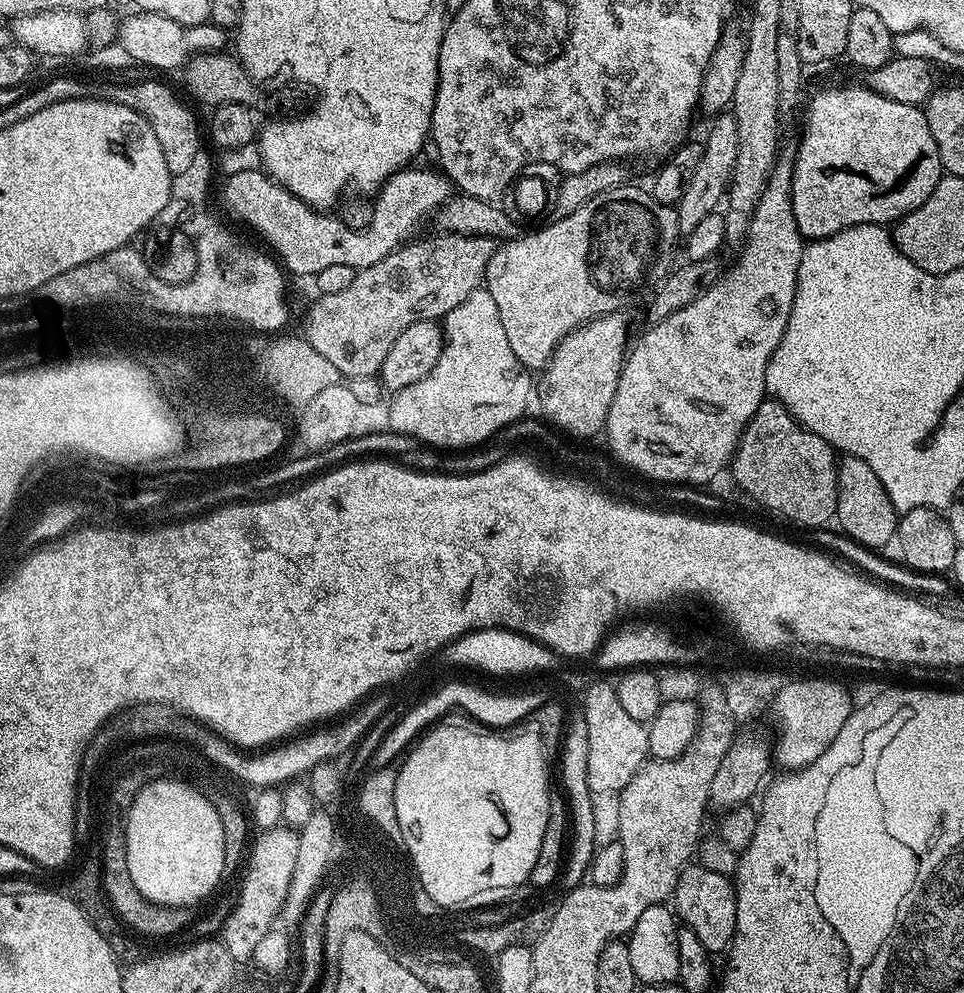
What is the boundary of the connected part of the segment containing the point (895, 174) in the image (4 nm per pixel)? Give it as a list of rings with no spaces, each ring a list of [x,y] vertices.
[[[863,83],[852,84],[849,88],[832,88],[829,92],[820,92],[808,104],[808,117],[804,120],[804,137],[800,140],[800,149],[794,152],[792,161],[792,209],[794,210],[794,222],[798,222],[798,230],[805,241],[821,240],[827,236],[838,234],[850,226],[862,226],[863,224],[895,225],[906,214],[918,210],[930,194],[934,194],[934,186],[938,186],[942,169],[940,155],[938,154],[938,142],[934,142],[934,134],[930,134],[928,120],[924,117],[924,108],[915,104],[903,104],[894,102],[885,96],[879,96],[874,90],[870,90]]]

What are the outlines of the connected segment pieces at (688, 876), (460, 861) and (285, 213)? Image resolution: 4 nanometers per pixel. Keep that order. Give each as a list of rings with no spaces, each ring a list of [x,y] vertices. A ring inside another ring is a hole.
[[[689,866],[680,873],[676,891],[672,893],[670,900],[683,927],[694,930],[694,934],[698,934],[698,942],[702,942],[702,946],[706,946],[709,954],[717,954],[716,952],[720,951],[723,953],[731,945],[732,936],[736,933],[736,889],[729,877],[699,866]]]
[[[476,726],[440,727],[425,731],[407,753],[409,756],[403,757],[404,765],[398,768],[398,826],[410,846],[418,878],[428,884],[426,892],[430,898],[438,904],[450,904],[452,900],[468,904],[473,896],[499,888],[516,888],[531,877],[550,810],[548,768],[544,765],[546,748],[535,748],[534,741],[527,738],[500,740],[495,734],[480,736],[481,729]]]
[[[409,166],[403,168],[401,172],[395,172],[378,189],[374,196],[374,203],[371,205],[373,221],[365,229],[351,229],[343,223],[339,215],[329,214],[327,211],[310,207],[306,202],[302,202],[302,198],[290,194],[290,190],[283,188],[277,180],[272,179],[267,172],[260,168],[227,177],[224,180],[224,204],[242,223],[249,224],[269,244],[267,247],[275,253],[279,263],[289,273],[292,271],[296,276],[314,278],[319,272],[326,270],[326,266],[350,266],[359,270],[374,266],[374,262],[382,262],[382,258],[395,252],[400,245],[409,243],[419,233],[416,231],[428,219],[429,223],[439,213],[441,207],[452,199],[454,185],[443,171],[437,170],[435,167],[432,169],[432,166],[424,166],[428,168],[416,167]]]

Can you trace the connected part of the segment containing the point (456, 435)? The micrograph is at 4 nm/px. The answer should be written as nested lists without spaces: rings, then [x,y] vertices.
[[[477,290],[466,298],[466,302],[454,306],[454,310],[442,317],[442,327],[444,348],[434,370],[387,401],[389,426],[393,432],[413,436],[435,448],[469,448],[525,415],[528,395],[534,392],[534,380],[521,368],[518,358],[514,358],[514,350],[510,350],[510,341],[506,339],[506,330],[502,330],[502,318],[498,318],[498,306],[494,306],[494,298],[490,298],[487,290]]]

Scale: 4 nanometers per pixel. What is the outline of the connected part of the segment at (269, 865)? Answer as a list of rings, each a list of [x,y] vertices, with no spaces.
[[[277,826],[261,831],[259,835],[256,845],[251,845],[246,856],[246,871],[243,873],[237,904],[232,908],[231,917],[225,921],[222,929],[222,943],[234,962],[251,961],[254,946],[257,946],[274,922],[302,857],[301,837],[291,827]]]

